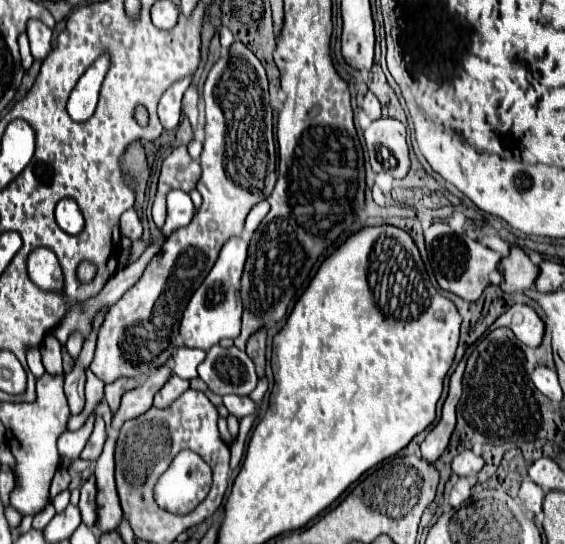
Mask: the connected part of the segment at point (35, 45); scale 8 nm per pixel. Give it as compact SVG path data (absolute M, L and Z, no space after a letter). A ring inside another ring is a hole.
M28 20L28 38L30 38L30 48L34 58L46 58L50 52L50 40L52 40L52 30L42 24L40 20Z

